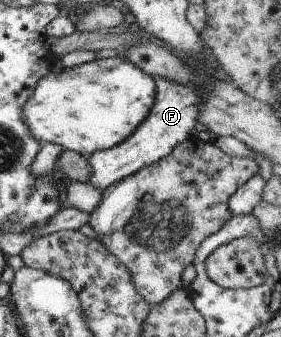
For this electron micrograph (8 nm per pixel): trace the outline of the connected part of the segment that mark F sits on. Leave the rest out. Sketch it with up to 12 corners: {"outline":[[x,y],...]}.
{"outline":[[154,77],[147,117],[87,158],[103,190],[195,134],[199,90]]}

